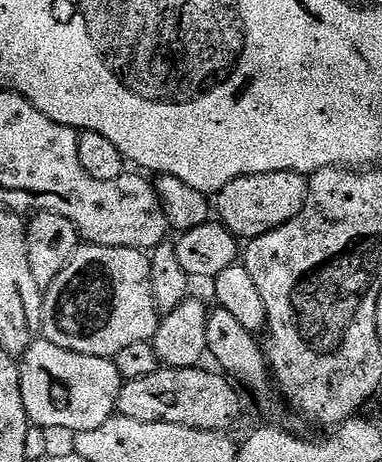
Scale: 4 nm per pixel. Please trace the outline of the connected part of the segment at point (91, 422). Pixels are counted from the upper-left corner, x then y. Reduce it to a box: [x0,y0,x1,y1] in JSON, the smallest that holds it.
[19,340,123,434]

